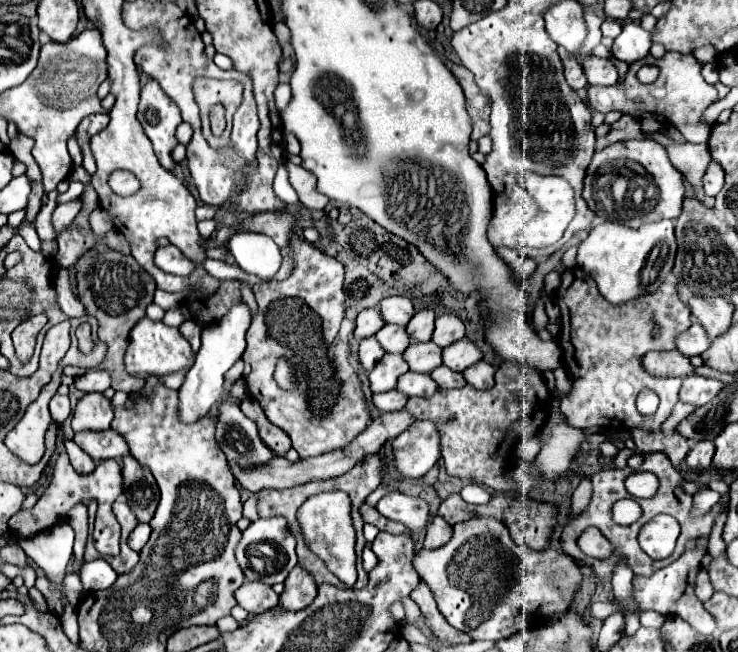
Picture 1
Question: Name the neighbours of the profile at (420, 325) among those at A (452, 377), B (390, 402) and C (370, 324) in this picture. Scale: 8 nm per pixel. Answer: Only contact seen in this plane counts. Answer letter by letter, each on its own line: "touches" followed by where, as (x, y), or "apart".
A: apart
B: apart
C: apart

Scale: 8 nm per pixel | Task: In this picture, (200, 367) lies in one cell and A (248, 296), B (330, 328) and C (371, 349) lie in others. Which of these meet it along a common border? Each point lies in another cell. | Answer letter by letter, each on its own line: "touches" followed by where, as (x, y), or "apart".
A: touches (248, 306)
B: touches (245, 337)
C: apart

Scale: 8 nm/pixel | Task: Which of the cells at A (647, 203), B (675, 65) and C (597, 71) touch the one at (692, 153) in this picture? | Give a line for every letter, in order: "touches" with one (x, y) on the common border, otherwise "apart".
A: touches (668, 157)
B: touches (697, 143)
C: apart

